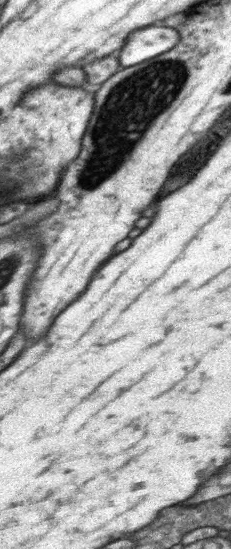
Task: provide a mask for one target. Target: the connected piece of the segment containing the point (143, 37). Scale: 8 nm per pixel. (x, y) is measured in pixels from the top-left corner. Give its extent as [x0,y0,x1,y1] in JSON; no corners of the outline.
[119,26,179,68]

